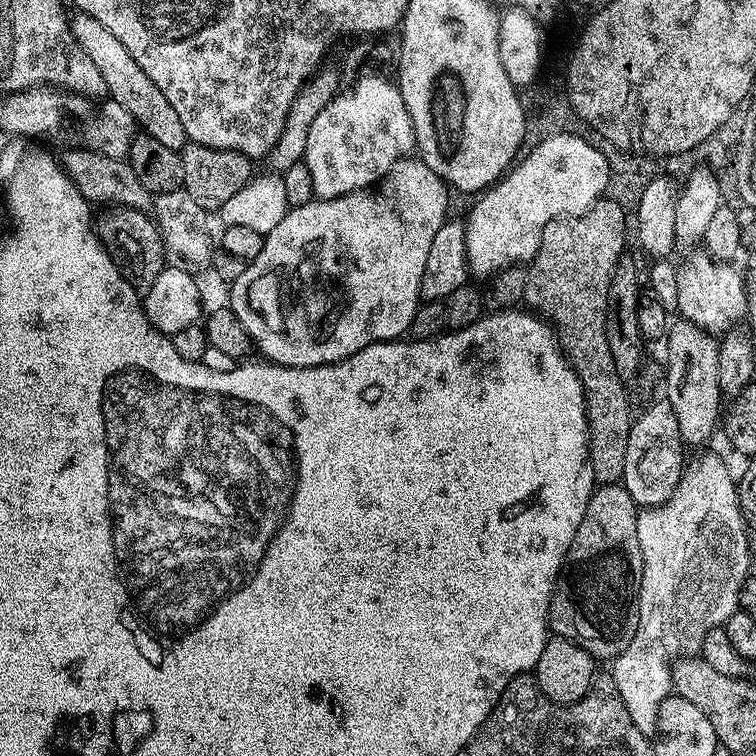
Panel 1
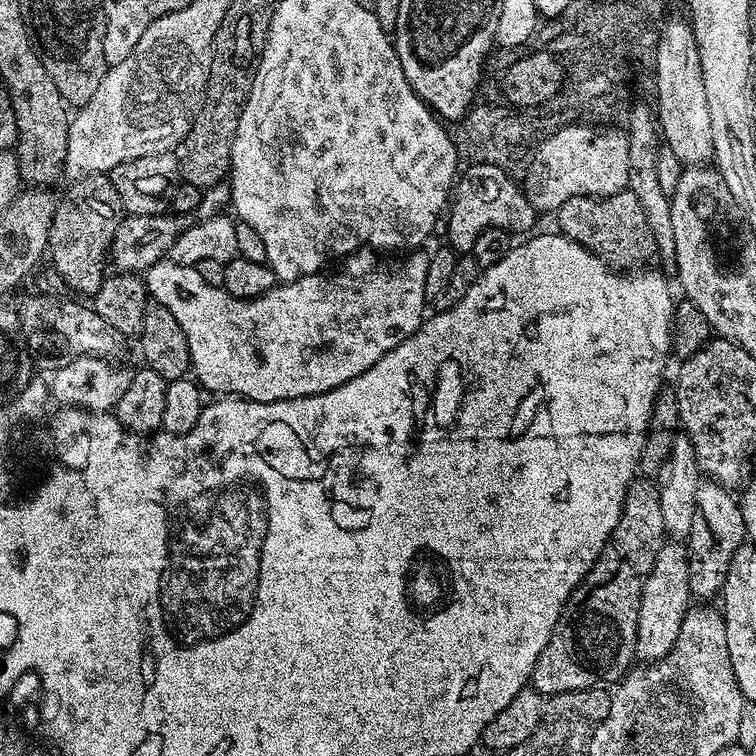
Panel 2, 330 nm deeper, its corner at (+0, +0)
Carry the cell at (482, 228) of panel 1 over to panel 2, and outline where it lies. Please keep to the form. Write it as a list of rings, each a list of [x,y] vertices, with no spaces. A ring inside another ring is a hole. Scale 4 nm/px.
[[[568,124],[547,136],[523,173],[522,191],[537,213],[555,213],[562,202],[579,196],[609,196],[625,191],[630,174],[630,146],[623,127]]]

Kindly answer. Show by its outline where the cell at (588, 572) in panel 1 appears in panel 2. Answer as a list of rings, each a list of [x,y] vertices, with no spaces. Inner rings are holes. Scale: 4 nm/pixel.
[[[605,551],[561,610],[550,642],[546,642],[546,650],[538,654],[531,687],[542,697],[551,698],[574,690],[612,686],[623,680],[637,659],[641,587],[638,573],[615,551]]]

